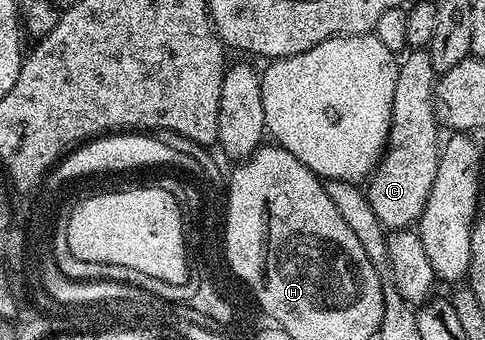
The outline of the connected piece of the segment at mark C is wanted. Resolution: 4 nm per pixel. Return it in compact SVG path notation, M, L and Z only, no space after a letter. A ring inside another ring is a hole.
M413 49L406 59L400 60L395 77L395 101L391 101L391 125L389 139L385 143L385 151L372 175L367 180L367 198L371 209L375 209L375 217L386 229L409 229L421 218L427 197L431 193L431 185L435 181L435 173L439 169L439 157L443 146L442 136L437 136L439 124L433 108L433 89L435 72L428 50Z

